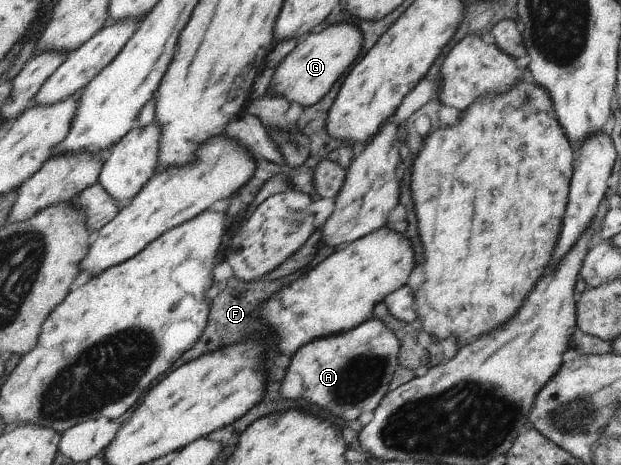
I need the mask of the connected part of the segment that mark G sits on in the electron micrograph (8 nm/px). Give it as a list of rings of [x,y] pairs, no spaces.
[[[336,22],[329,24],[319,33],[309,33],[279,63],[271,83],[273,93],[286,97],[292,105],[292,114],[301,107],[317,103],[341,77],[341,73],[353,65],[353,61],[361,53],[361,45],[363,45],[363,33],[359,31],[359,27],[350,22]]]

